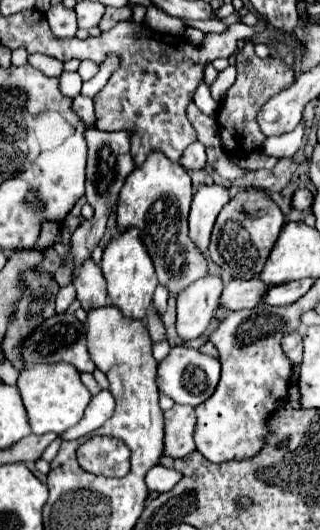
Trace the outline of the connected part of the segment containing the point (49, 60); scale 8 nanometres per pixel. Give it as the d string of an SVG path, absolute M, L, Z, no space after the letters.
M29 55L29 65L35 67L35 69L41 69L43 75L47 77L59 77L61 71L63 71L63 63L53 59L53 57L47 57L47 55Z

